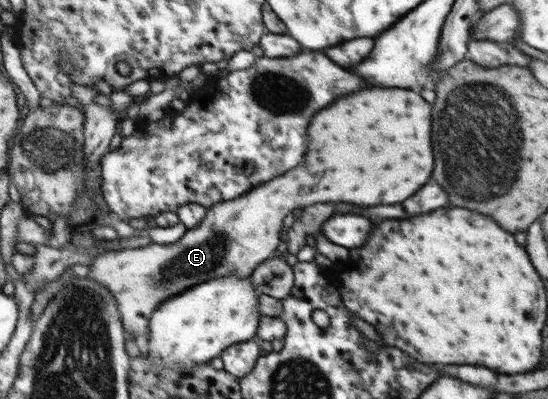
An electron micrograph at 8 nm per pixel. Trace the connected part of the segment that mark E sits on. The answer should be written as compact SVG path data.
M369 88L353 92L351 96L335 100L331 106L317 112L307 126L307 156L303 164L253 187L249 192L233 199L221 201L207 209L203 220L173 244L149 244L131 248L125 245L117 252L104 252L92 259L86 276L111 292L117 302L116 310L126 338L143 343L149 338L151 316L160 304L172 296L190 290L207 280L238 276L249 278L255 267L273 256L281 238L283 218L299 206L317 202L351 202L359 206L395 204L413 196L427 184L433 170L431 148L431 106L411 90L403 88Z

